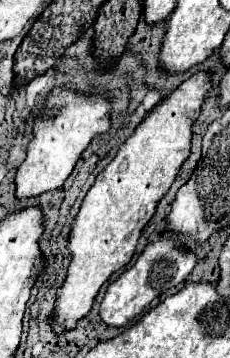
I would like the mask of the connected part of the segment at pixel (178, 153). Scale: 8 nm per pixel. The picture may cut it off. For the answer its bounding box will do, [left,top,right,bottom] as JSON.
[54,71,212,333]

